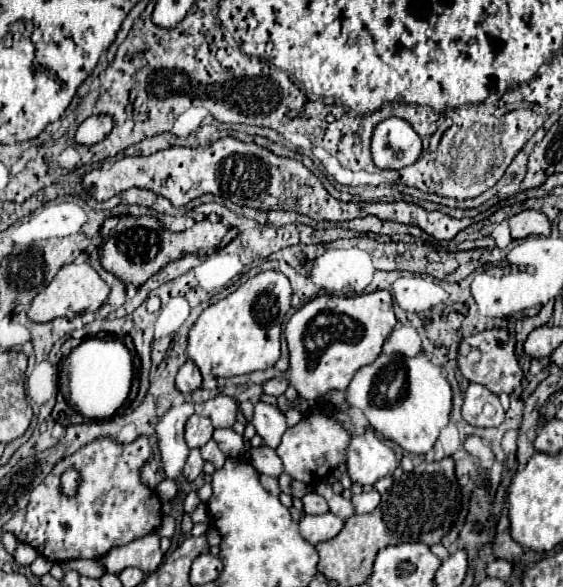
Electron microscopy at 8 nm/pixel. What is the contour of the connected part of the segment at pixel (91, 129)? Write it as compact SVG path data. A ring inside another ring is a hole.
M93 115L79 125L75 133L75 141L81 145L93 145L101 141L105 135L109 135L111 127L113 127L113 119L109 115Z

